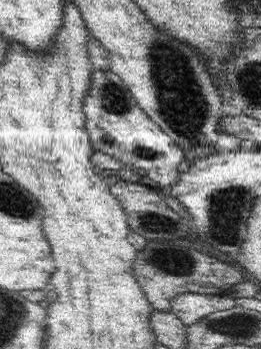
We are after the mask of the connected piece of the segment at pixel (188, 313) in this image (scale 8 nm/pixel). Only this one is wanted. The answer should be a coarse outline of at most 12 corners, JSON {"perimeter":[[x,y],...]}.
{"perimeter":[[186,293],[172,301],[171,313],[188,327],[234,307],[229,295]]}

